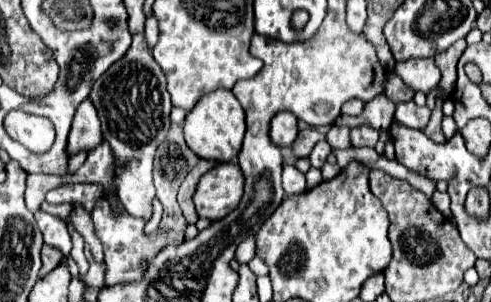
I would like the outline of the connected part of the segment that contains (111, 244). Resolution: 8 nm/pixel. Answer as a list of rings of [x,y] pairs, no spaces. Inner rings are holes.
[[[99,200],[91,212],[93,222],[95,222],[95,232],[99,240],[103,242],[105,248],[105,264],[107,264],[107,276],[105,276],[105,286],[115,286],[119,282],[133,282],[139,280],[145,272],[147,260],[153,258],[163,246],[167,244],[181,244],[183,232],[155,232],[151,236],[143,234],[145,222],[141,218],[133,218],[131,214],[115,214],[111,204],[107,200]]]

